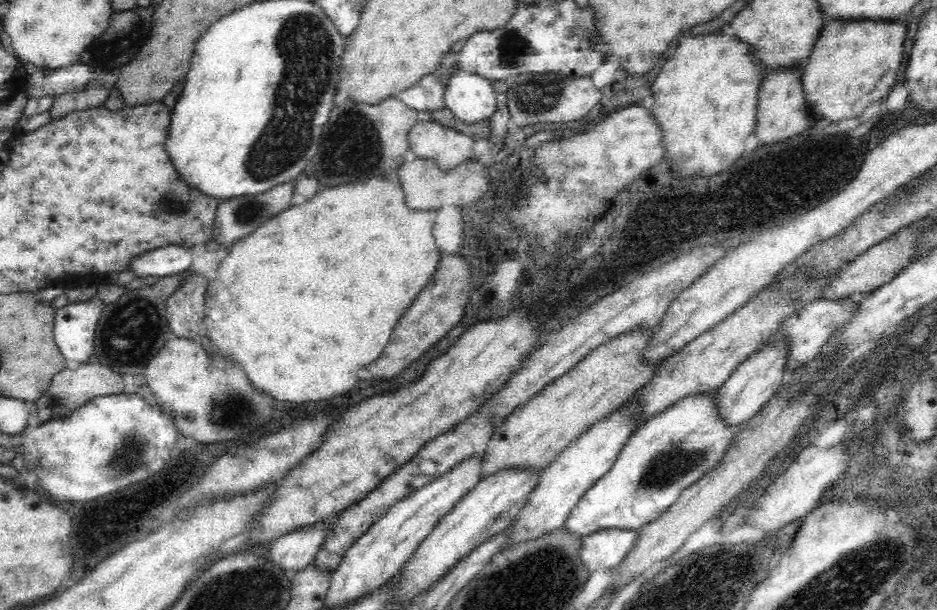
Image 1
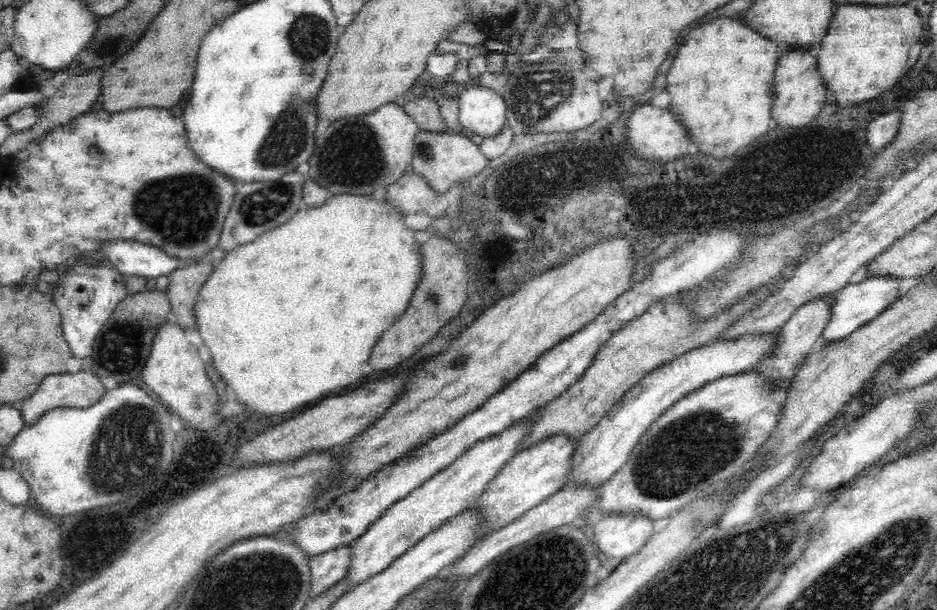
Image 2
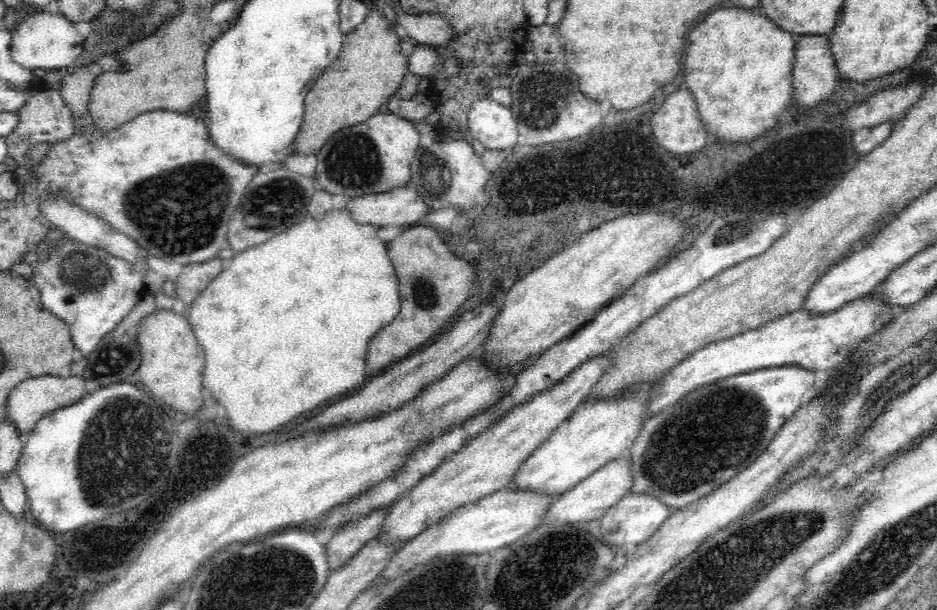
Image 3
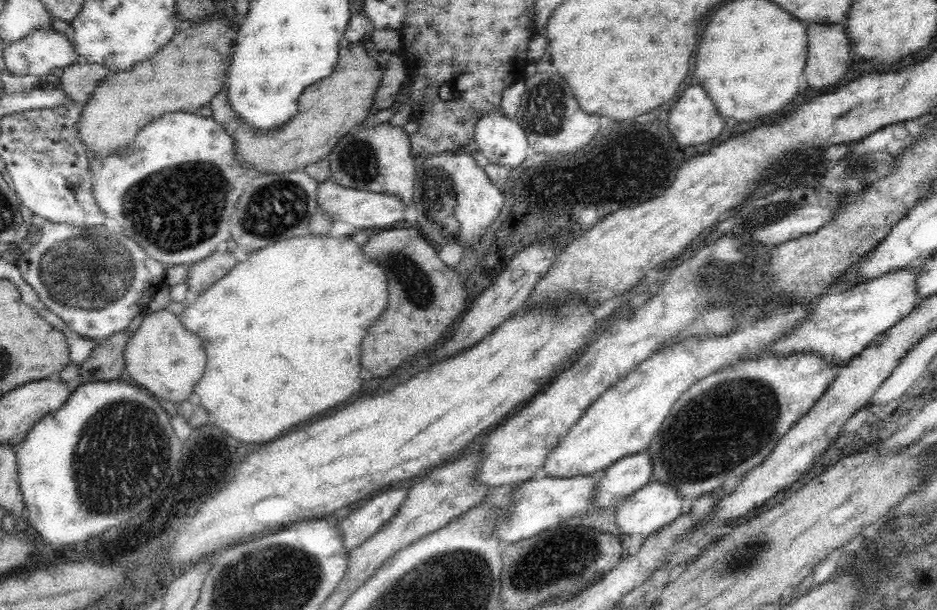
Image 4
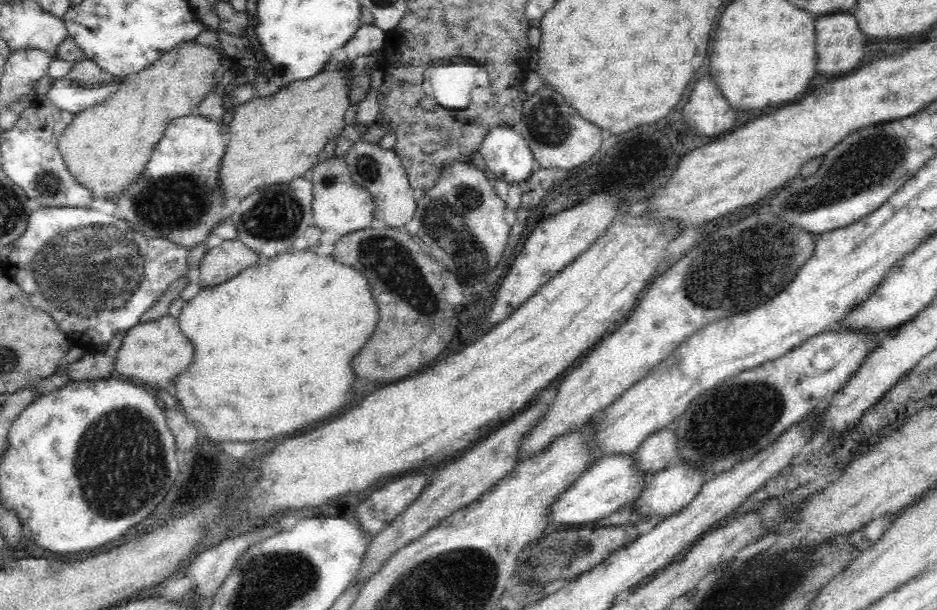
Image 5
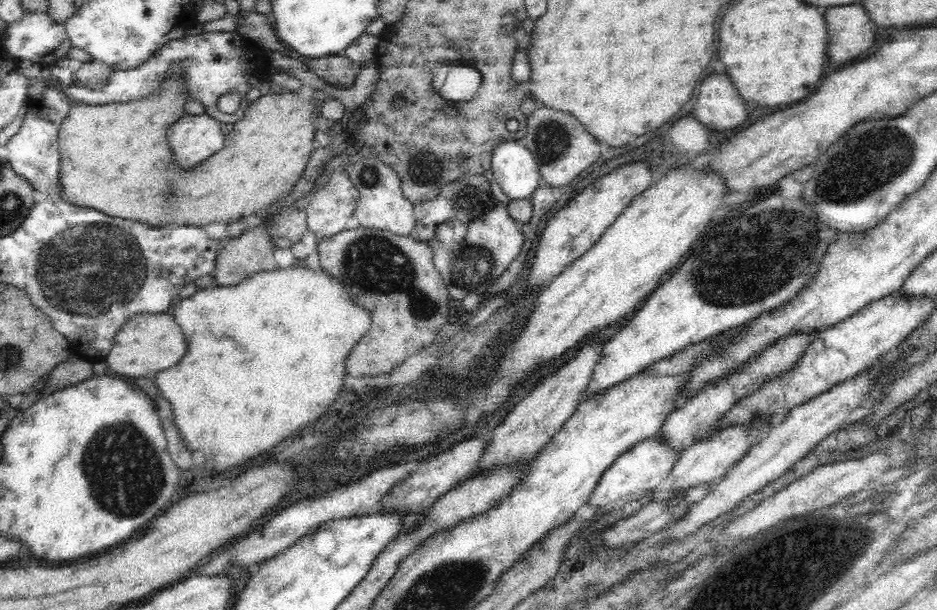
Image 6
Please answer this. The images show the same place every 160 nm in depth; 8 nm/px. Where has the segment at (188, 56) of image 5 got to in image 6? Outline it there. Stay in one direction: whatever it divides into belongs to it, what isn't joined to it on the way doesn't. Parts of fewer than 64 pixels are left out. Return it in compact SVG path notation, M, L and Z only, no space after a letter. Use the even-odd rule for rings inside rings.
M178 61L170 66L167 76L163 78L163 84L149 97L139 98L135 101L126 101L125 103L110 103L96 106L92 106L91 104L72 104L70 102L69 112L62 121L58 133L59 152L61 156L58 176L60 176L62 189L58 198L68 200L72 204L82 204L84 208L98 208L98 212L106 212L106 216L118 216L118 218L124 218L124 220L150 220L150 222L144 222L144 224L150 224L152 228L160 228L160 226L166 226L166 224L192 224L196 228L202 228L210 224L210 222L220 222L229 225L234 218L238 220L242 215L245 217L258 215L290 194L296 182L300 180L306 164L308 164L308 159L310 158L310 154L312 154L312 142L316 142L314 139L314 126L312 126L312 118L315 115L314 106L312 104L304 104L302 98L300 98L300 94L294 94L294 92L288 90L286 90L286 94L262 95L259 99L250 103L246 114L242 116L242 120L238 120L236 124L233 124L233 130L225 134L225 146L223 150L210 156L209 159L206 159L204 163L198 164L197 167L191 168L188 171L182 170L182 172L178 172L179 167L174 168L175 163L171 162L172 154L167 139L167 130L185 115L184 104L186 104L189 95L188 89L185 88L184 80L184 61ZM146 200L152 200L152 204L160 204L160 206L132 206L132 204L148 204Z

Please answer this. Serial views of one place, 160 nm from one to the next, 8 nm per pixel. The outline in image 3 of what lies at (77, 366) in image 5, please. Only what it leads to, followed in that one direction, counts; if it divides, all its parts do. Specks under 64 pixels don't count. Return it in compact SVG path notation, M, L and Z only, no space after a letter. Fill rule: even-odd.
M146 294L131 308L128 316L122 319L122 322L116 326L114 330L111 330L104 338L102 342L96 346L96 349L87 357L87 366L82 374L84 379L84 387L87 392L92 390L98 390L98 388L104 388L108 384L118 384L122 382L126 376L130 374L136 374L136 370L140 365L140 352L138 340L136 334L138 334L138 325L148 316L152 314L158 307L155 302L154 294ZM102 376L114 376L114 378L102 378Z

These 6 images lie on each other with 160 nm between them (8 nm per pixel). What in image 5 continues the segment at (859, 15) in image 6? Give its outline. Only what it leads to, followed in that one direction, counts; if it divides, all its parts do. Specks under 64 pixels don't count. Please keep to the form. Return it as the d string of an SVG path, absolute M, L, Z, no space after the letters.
M838 13L837 15L825 15L818 17L815 22L816 32L816 70L822 76L830 76L830 78L840 78L844 74L848 74L848 70L854 70L860 64L862 56L864 56L864 47L866 36L860 30L858 21L854 14Z

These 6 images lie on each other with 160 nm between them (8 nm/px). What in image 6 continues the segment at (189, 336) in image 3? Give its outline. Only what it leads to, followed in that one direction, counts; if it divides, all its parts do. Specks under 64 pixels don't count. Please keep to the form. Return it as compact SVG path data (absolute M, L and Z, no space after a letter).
M168 313L138 314L126 320L115 336L114 345L105 362L112 375L154 378L156 372L174 366L186 352L186 338L180 325Z

